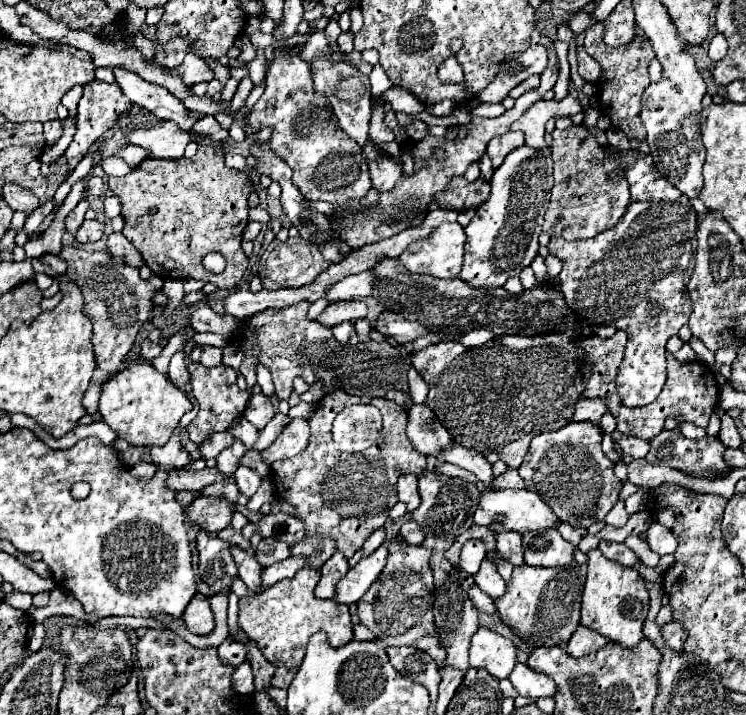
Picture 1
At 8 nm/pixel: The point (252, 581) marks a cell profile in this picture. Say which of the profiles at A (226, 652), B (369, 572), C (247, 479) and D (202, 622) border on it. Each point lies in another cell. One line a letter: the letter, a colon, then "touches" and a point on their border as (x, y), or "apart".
A: apart
B: apart
C: apart
D: apart

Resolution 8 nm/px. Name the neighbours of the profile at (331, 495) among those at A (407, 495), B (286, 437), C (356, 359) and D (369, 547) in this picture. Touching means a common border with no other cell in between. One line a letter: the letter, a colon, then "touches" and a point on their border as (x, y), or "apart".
A: touches (397, 481)
B: touches (302, 450)
C: touches (362, 395)
D: touches (364, 541)

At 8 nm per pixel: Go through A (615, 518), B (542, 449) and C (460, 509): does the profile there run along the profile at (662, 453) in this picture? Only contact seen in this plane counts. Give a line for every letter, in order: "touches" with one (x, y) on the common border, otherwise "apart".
A: apart
B: apart
C: apart

